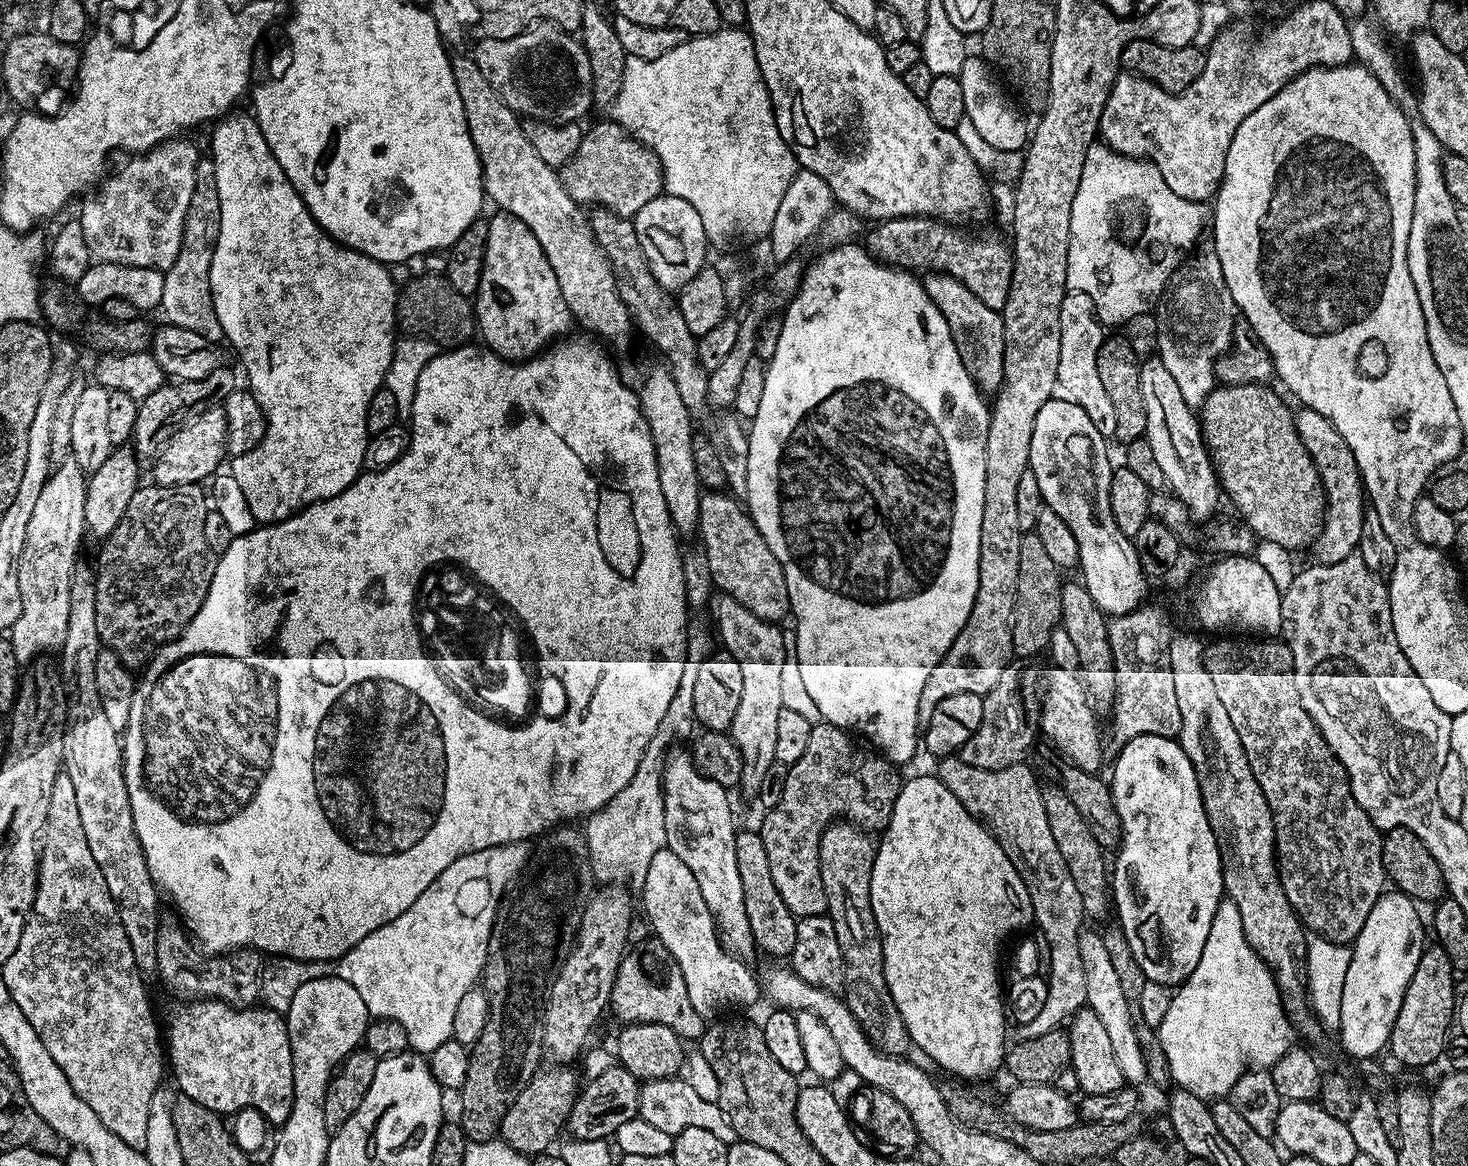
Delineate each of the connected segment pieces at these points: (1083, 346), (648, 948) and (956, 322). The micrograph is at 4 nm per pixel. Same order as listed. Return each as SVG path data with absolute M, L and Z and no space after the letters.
M1068 291L1062 298L1060 325L1062 326L1062 358L1058 358L1056 383L1059 391L1067 399L1077 403L1094 422L1099 434L1107 438L1114 437L1114 406L1106 389L1102 387L1102 378L1098 378L1098 350L1106 338L1106 332L1100 329L1101 317L1094 302L1086 294Z
M649 938L649 940L642 941L641 944L635 944L633 943L625 951L624 957L620 960L610 1001L611 1015L616 1015L620 1022L624 1024L661 1024L662 1026L670 1026L670 1030L674 1030L674 1034L678 1034L681 1041L699 1041L705 1030L706 1020L703 1015L694 1010L694 1005L690 1002L686 981L682 976L682 970L679 969L678 962L675 961L675 958L670 954L670 950L660 940Z
M928 272L922 283L934 306L942 310L942 318L946 318L946 326L950 326L954 346L958 346L958 354L976 387L984 394L999 393L1000 384L1004 381L1003 315L990 310L990 306L983 304L972 291L966 290L962 282L941 272Z

